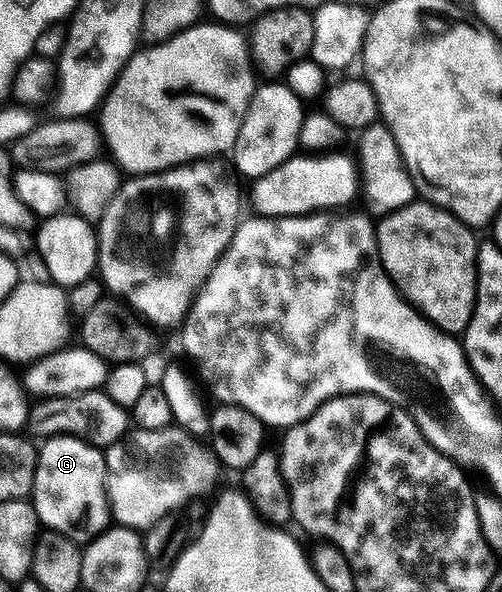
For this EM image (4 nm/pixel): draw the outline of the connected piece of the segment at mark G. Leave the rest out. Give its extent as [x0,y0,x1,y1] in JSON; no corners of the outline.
[30,435,110,543]

